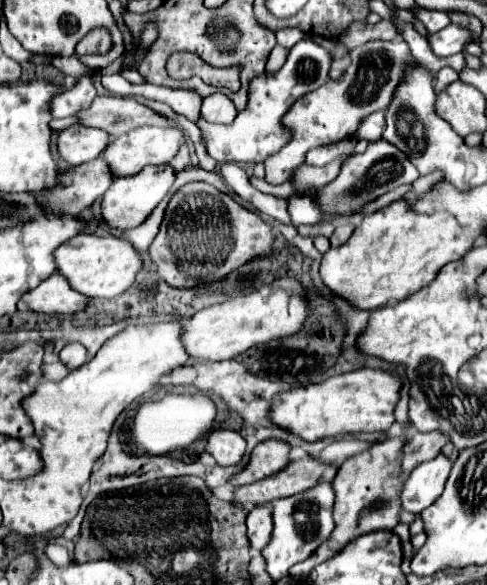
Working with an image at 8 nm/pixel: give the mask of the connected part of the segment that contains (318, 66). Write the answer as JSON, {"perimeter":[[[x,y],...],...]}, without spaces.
{"perimeter":[[[300,40],[292,50],[290,50],[290,54],[288,54],[288,60],[284,62],[284,66],[278,70],[278,72],[262,72],[262,74],[258,74],[258,76],[254,76],[252,80],[250,80],[250,86],[248,86],[248,106],[242,110],[242,112],[238,112],[238,116],[236,116],[236,120],[232,122],[232,124],[228,124],[228,126],[220,126],[220,124],[208,124],[208,122],[204,122],[204,120],[200,120],[200,128],[202,128],[202,132],[204,132],[204,136],[206,136],[206,142],[208,142],[208,154],[218,162],[218,164],[224,164],[224,162],[264,162],[266,158],[270,158],[270,156],[274,156],[276,152],[280,152],[280,148],[282,146],[286,146],[286,142],[290,142],[290,138],[292,138],[292,132],[282,124],[282,118],[286,116],[286,112],[292,108],[292,104],[300,98],[300,96],[304,96],[304,94],[308,94],[308,92],[312,92],[312,90],[316,90],[316,88],[320,88],[326,80],[328,80],[328,70],[330,70],[330,52],[326,52],[322,46],[318,46],[314,40]]]}

